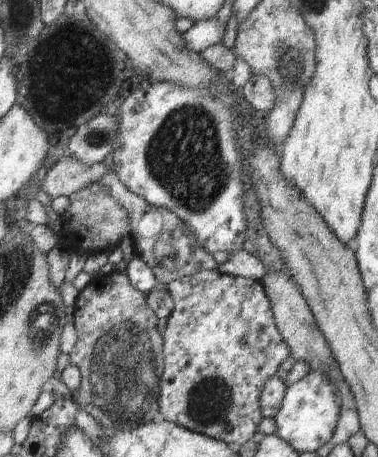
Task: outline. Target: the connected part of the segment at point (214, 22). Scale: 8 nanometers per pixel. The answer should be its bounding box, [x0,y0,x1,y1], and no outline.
[182,16,226,53]

